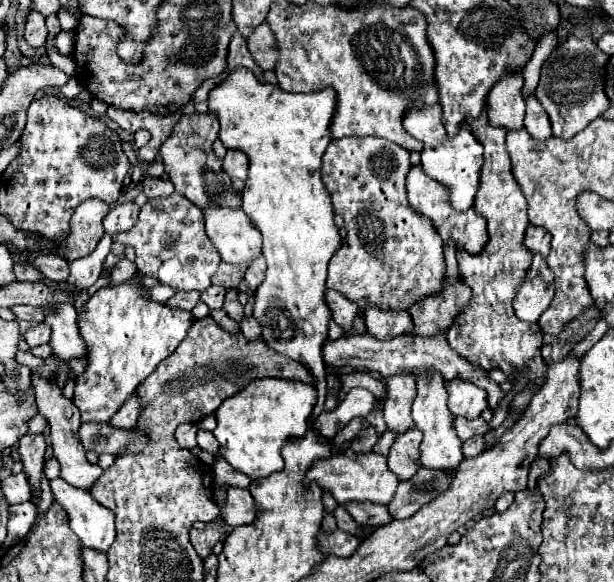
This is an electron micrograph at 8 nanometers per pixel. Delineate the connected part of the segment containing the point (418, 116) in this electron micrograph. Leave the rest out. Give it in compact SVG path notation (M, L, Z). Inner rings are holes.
M440 104L424 106L422 110L408 110L404 116L404 128L410 136L424 144L422 168L424 172L438 180L450 194L450 204L458 212L466 212L474 204L474 196L480 186L480 168L482 168L482 144L472 136L470 130L462 128L454 138L450 138L440 122Z

